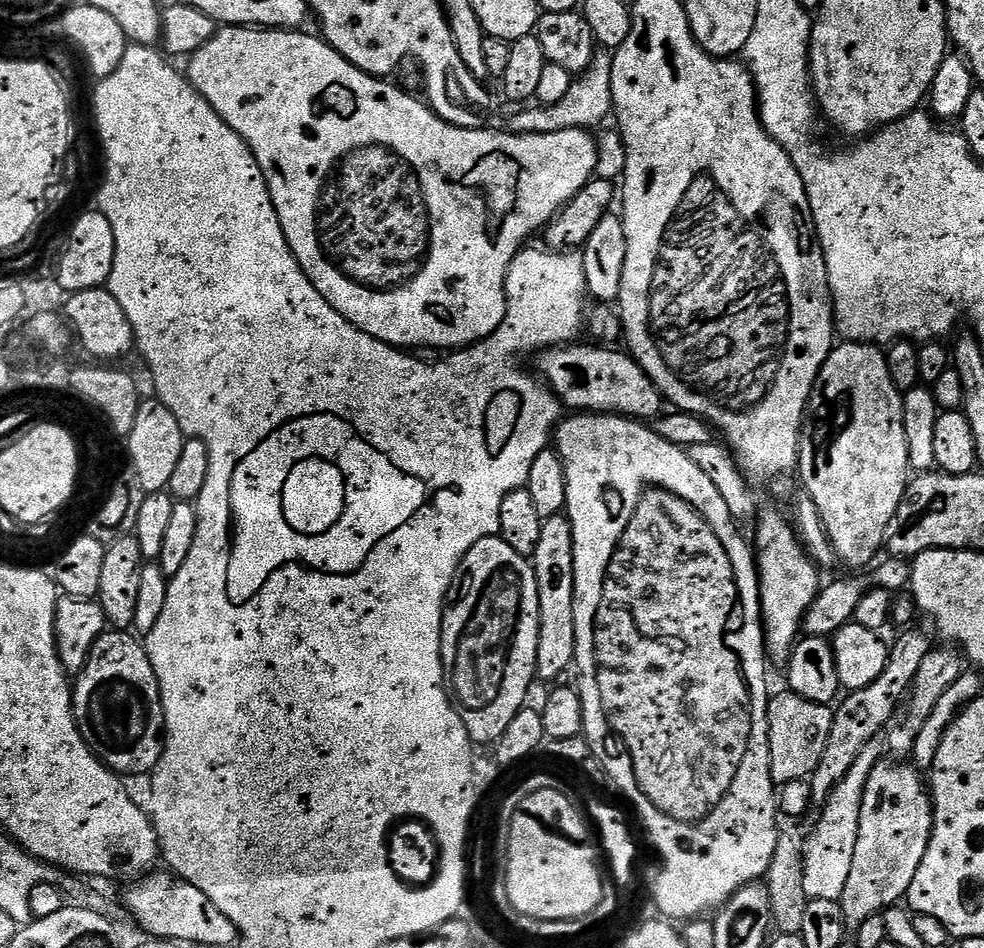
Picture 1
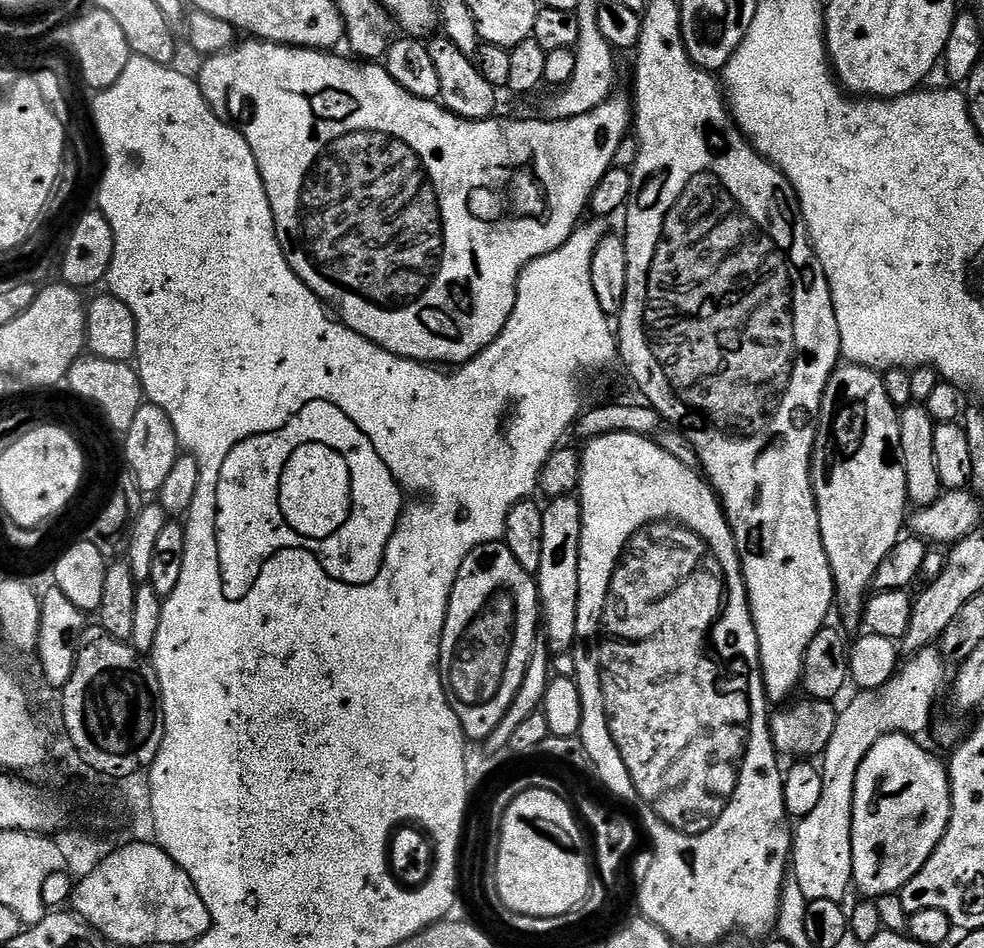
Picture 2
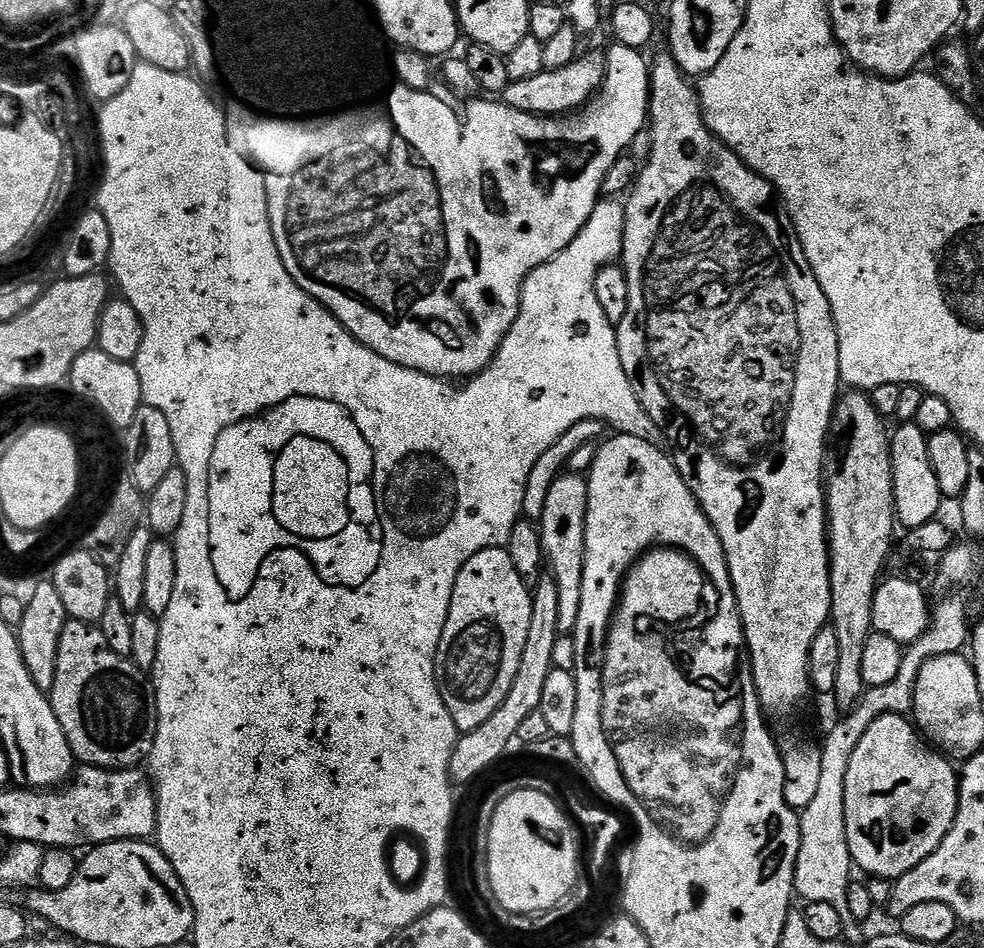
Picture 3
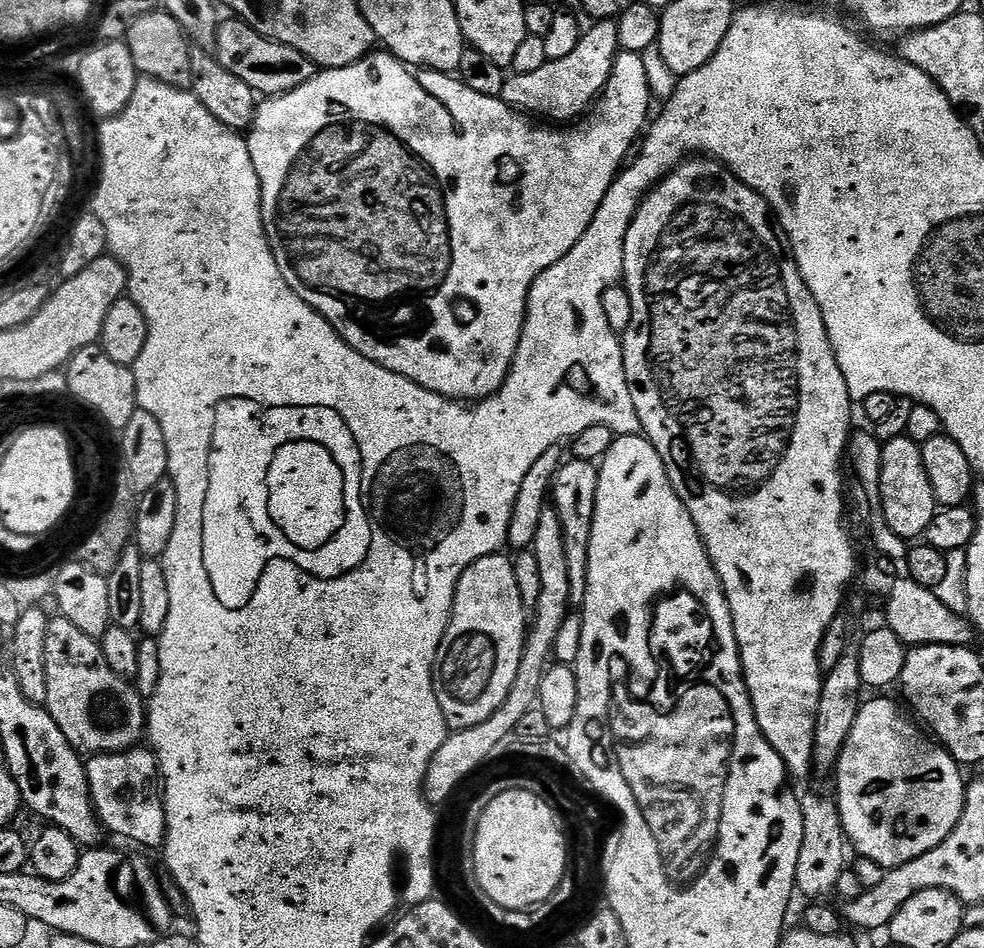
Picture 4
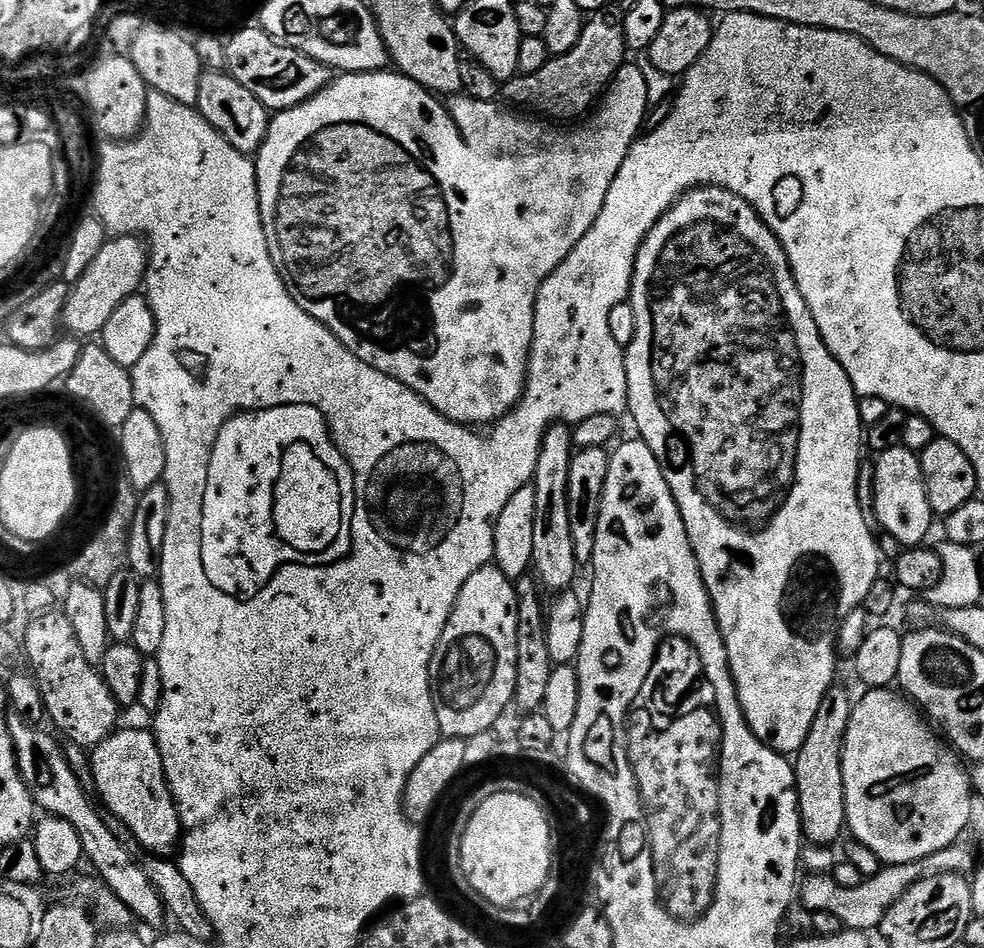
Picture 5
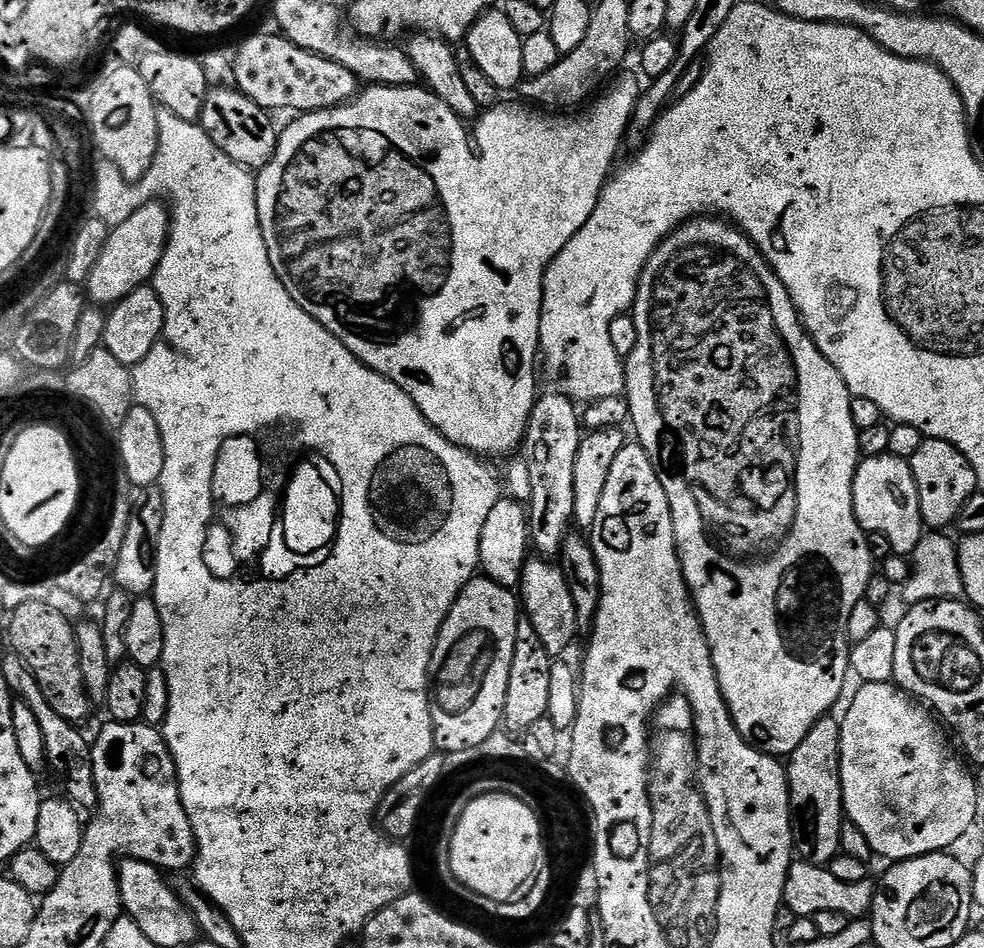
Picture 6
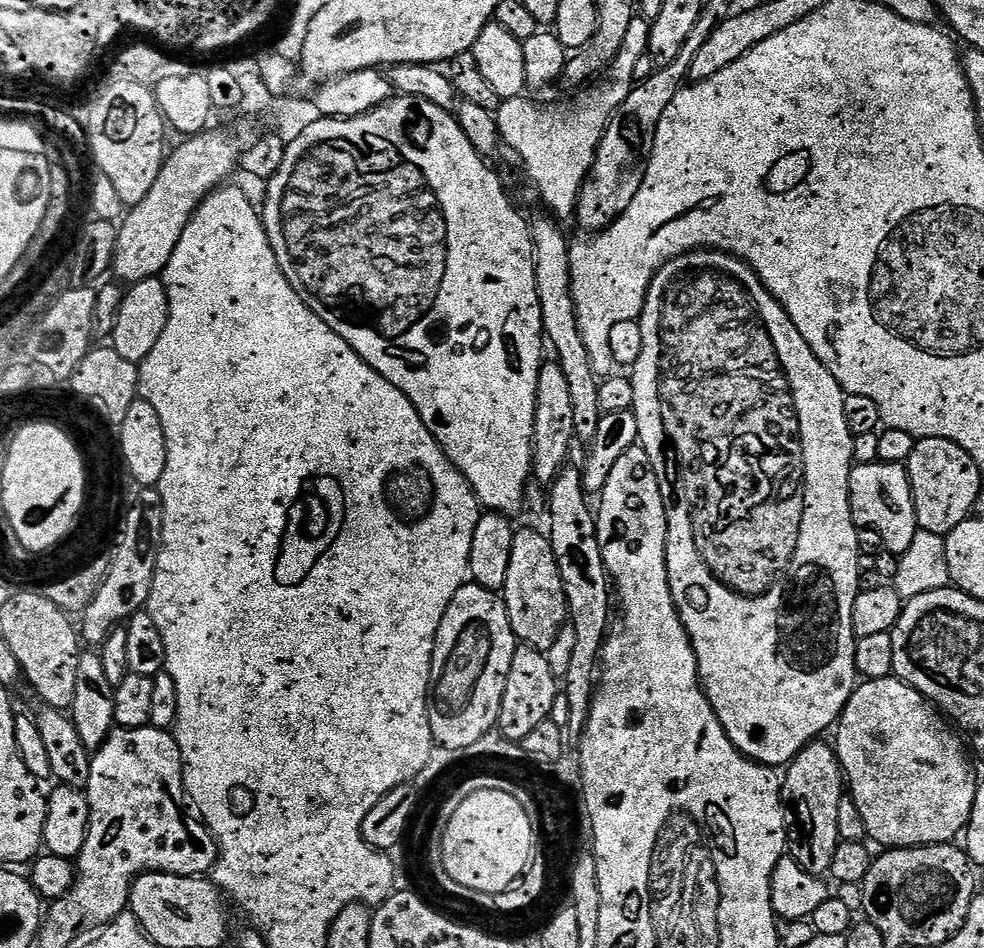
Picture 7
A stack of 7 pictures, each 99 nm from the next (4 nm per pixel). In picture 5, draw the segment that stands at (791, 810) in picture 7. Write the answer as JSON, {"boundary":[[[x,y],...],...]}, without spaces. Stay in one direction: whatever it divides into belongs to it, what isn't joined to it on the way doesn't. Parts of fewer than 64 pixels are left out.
{"boundary":[[[840,686],[832,687],[818,705],[818,714],[814,714],[814,722],[810,726],[810,734],[806,734],[806,742],[802,742],[802,746],[794,754],[796,797],[800,803],[800,831],[803,839],[812,846],[835,845],[840,831],[843,833],[846,828],[842,758],[853,707],[854,696]]]}

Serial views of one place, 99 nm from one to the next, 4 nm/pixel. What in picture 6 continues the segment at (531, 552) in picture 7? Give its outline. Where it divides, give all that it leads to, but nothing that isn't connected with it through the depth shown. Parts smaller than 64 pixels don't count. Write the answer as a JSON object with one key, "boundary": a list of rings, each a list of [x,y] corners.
{"boundary":[[[529,557],[524,564],[523,578],[520,579],[518,592],[526,618],[537,631],[538,638],[546,647],[546,652],[554,658],[563,657],[560,655],[569,648],[580,632],[577,626],[577,611],[563,569],[543,557]]]}

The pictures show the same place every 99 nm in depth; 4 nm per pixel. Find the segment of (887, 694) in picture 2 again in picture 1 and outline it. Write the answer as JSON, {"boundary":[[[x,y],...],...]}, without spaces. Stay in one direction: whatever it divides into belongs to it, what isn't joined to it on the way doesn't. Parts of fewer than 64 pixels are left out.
{"boundary":[[[883,739],[872,740],[862,749],[862,754],[854,758],[854,766],[846,770],[846,778],[834,786],[828,801],[819,809],[820,817],[808,836],[803,841],[804,869],[802,870],[802,886],[809,900],[826,898],[839,900],[842,890],[846,890],[846,881],[850,879],[850,866],[854,863],[854,846],[858,846],[859,822],[862,818],[862,800],[866,794],[867,783],[874,766],[880,763],[886,752]]]}

